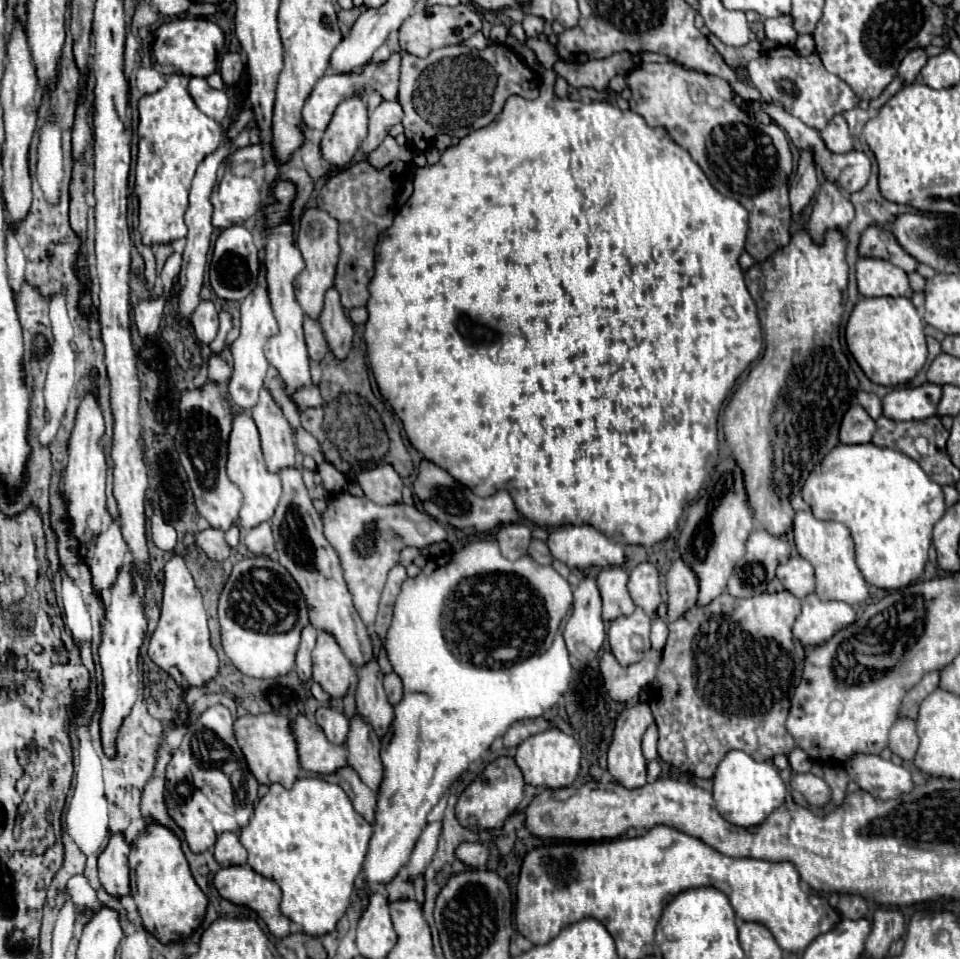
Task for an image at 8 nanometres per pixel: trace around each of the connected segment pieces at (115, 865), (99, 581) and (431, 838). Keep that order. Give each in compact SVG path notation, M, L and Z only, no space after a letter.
M114 834L106 850L98 858L100 884L114 898L124 898L130 894L130 870L128 870L130 844L122 834Z
M114 520L110 528L96 538L90 552L90 572L96 596L102 596L104 590L112 588L120 566L126 562L126 554L126 542L120 534L118 520Z
M430 822L430 824L422 830L422 834L420 834L416 846L414 846L414 852L412 852L412 856L410 856L410 862L408 862L408 866L406 866L410 880L414 880L416 876L424 874L424 870L430 866L432 856L434 856L436 846L438 846L440 834L442 834L442 822Z

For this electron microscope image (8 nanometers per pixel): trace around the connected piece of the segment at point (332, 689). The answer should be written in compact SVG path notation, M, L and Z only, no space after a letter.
M318 632L316 648L312 650L312 680L336 700L346 694L352 674L354 668L338 642L328 632Z

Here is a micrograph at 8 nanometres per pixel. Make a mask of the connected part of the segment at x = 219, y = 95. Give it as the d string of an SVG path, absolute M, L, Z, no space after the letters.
M190 78L188 92L194 104L212 120L222 122L228 114L228 96L224 90L214 90L208 86L206 78Z

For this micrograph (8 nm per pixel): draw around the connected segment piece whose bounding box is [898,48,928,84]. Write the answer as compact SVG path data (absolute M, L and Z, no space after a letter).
M916 48L914 52L908 52L908 54L906 54L906 58L902 60L900 68L898 68L898 76L900 76L900 78L904 78L904 80L906 80L906 84L914 82L916 74L922 70L922 66L926 64L926 60L928 60L928 56L926 56L924 48Z

